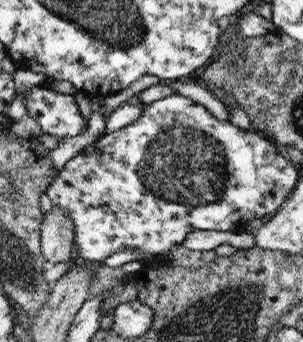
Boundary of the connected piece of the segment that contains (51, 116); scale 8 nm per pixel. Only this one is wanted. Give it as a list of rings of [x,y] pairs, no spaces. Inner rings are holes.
[[[46,81],[25,95],[27,113],[35,118],[44,133],[59,137],[81,135],[89,125],[75,102],[75,94],[60,94]]]

